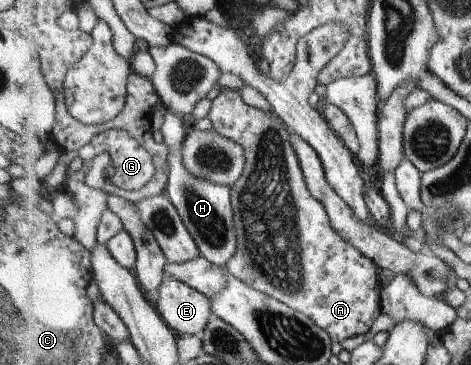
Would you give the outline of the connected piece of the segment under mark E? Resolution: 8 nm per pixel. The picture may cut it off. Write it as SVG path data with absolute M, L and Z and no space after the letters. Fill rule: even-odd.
M165 275L155 304L177 335L203 332L214 312L208 296L171 275Z

